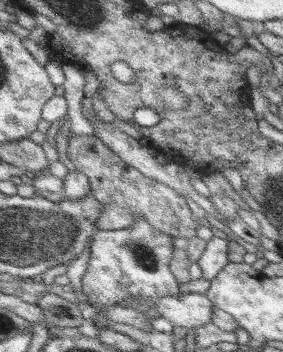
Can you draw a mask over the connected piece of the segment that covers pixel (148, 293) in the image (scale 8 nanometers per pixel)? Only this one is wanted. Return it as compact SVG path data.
M145 219L133 220L133 222L127 228L113 230L96 229L96 231L92 234L92 239L89 245L89 258L87 260L87 265L85 266L85 270L81 273L80 278L80 292L85 296L85 300L87 300L87 303L100 313L100 317L93 317L91 321L96 327L106 327L105 323L102 321L103 314L100 312L100 307L105 305L119 304L124 307L130 307L138 312L147 315L149 317L149 321L158 317L156 316L156 312L154 312L154 300L157 297L165 295L175 296L179 292L179 283L177 282L175 277L171 275L171 272L168 269L169 261L171 260L173 252L171 243L172 237L170 237L168 234L159 232L159 230L157 230L156 228L153 228L149 223L146 223Z

